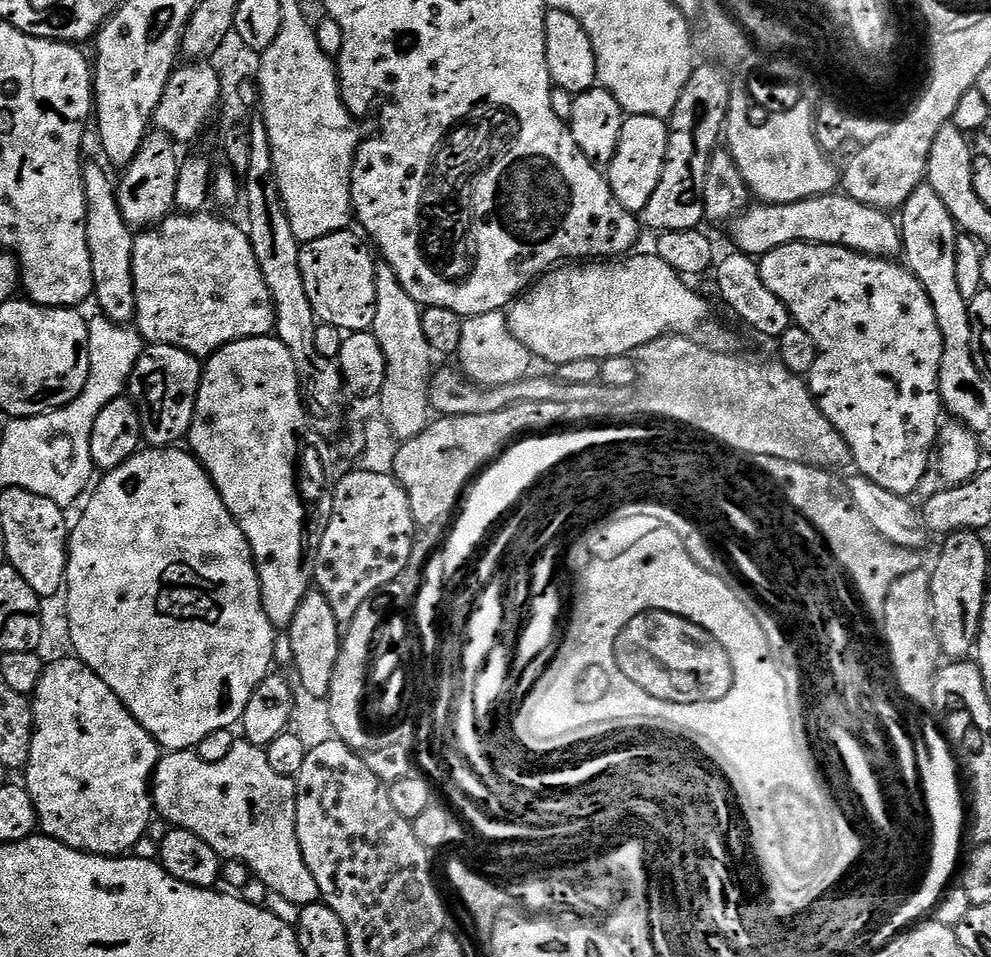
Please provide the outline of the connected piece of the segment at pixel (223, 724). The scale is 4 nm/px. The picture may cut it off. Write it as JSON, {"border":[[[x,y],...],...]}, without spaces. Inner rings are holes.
{"border":[[[169,446],[166,448],[145,447],[143,450],[136,452],[126,462],[122,462],[122,466],[117,468],[109,468],[103,473],[104,476],[91,489],[90,495],[87,497],[88,505],[84,508],[84,513],[80,516],[80,521],[73,523],[70,528],[68,538],[68,569],[64,575],[64,583],[66,585],[66,596],[68,592],[68,636],[72,639],[72,648],[78,659],[88,667],[94,674],[98,674],[98,678],[102,678],[102,682],[106,682],[106,686],[110,686],[110,690],[114,690],[117,698],[123,702],[130,710],[130,714],[149,734],[156,739],[161,749],[168,752],[187,752],[195,750],[202,742],[202,738],[214,734],[214,730],[222,730],[223,728],[235,729],[237,725],[244,719],[244,711],[250,702],[250,698],[254,694],[257,686],[265,680],[273,671],[274,665],[272,655],[274,654],[274,642],[277,635],[277,629],[272,627],[270,618],[266,618],[266,610],[262,610],[262,598],[260,597],[260,579],[256,573],[256,561],[252,558],[252,551],[248,545],[246,534],[242,534],[242,530],[238,526],[238,522],[230,514],[230,510],[226,510],[226,502],[222,502],[222,498],[218,494],[218,490],[214,486],[214,482],[209,478],[208,472],[200,465],[199,460],[192,455],[191,451],[185,450],[180,446]]]}

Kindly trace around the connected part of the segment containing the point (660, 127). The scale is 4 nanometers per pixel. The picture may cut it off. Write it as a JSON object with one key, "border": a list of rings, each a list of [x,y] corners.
{"border":[[[628,116],[622,126],[622,138],[618,138],[618,150],[606,166],[608,185],[618,202],[628,212],[643,213],[650,202],[666,162],[668,126],[659,116]]]}

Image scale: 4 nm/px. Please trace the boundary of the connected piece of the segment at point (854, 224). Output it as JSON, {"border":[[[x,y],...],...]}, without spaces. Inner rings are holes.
{"border":[[[843,194],[815,196],[793,204],[753,203],[731,221],[732,240],[739,251],[759,258],[770,250],[787,244],[840,244],[863,256],[896,258],[904,243],[899,223],[887,211],[874,205],[864,205]]]}

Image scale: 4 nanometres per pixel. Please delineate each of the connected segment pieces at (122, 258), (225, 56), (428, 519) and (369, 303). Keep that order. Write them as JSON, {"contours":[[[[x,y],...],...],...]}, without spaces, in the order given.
{"contours":[[[[83,165],[86,190],[86,242],[90,250],[90,270],[94,270],[94,301],[99,315],[115,324],[131,325],[136,318],[136,291],[132,273],[133,229],[122,218],[116,198],[117,185],[104,173],[105,165]]],[[[235,30],[226,34],[222,38],[222,46],[214,50],[210,57],[210,63],[214,71],[220,76],[220,99],[222,109],[218,114],[220,120],[220,144],[224,147],[224,156],[227,167],[236,173],[237,177],[244,178],[247,174],[247,163],[250,162],[250,138],[249,128],[250,109],[253,107],[254,100],[248,97],[248,91],[253,91],[254,78],[260,75],[261,53],[256,52]]],[[[519,400],[490,414],[440,416],[433,419],[420,436],[403,441],[396,449],[393,473],[406,490],[406,498],[410,498],[410,510],[417,525],[424,529],[448,515],[451,517],[477,474],[521,438],[555,429],[552,427],[562,423],[568,412],[569,405],[562,402]]],[[[352,230],[326,234],[326,238],[318,238],[314,242],[303,245],[300,250],[302,282],[306,282],[306,298],[310,298],[310,306],[314,306],[317,321],[339,328],[345,334],[369,331],[374,322],[374,310],[376,309],[374,278],[377,261],[372,260],[372,256],[374,258],[373,249],[359,235],[357,236],[352,233]]]]}

